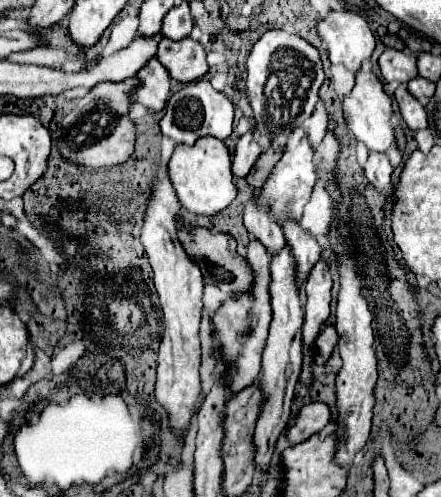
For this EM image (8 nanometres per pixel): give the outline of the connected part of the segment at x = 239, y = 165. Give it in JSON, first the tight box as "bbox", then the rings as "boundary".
{"bbox":[233,132,261,178],"boundary":[[[253,132],[243,134],[237,142],[235,156],[233,156],[233,174],[235,174],[235,178],[247,176],[249,170],[253,168],[253,164],[257,162],[257,156],[261,156],[261,146],[257,144],[255,134]]]}

